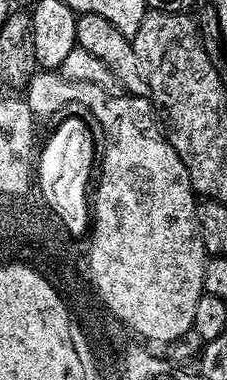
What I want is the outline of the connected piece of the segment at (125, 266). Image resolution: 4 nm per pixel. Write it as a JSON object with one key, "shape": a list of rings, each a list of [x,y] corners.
{"shape":[[[38,72],[30,79],[30,82],[24,88],[24,97],[26,103],[30,106],[30,111],[36,116],[42,114],[54,114],[61,108],[65,102],[75,102],[78,106],[87,106],[90,109],[92,117],[98,121],[98,126],[102,129],[102,134],[106,137],[106,143],[100,146],[100,168],[102,164],[102,175],[97,175],[98,191],[92,194],[92,226],[94,222],[94,240],[90,243],[88,250],[94,253],[94,271],[97,275],[98,282],[102,282],[102,294],[106,294],[106,302],[109,303],[123,324],[130,329],[135,335],[143,334],[146,338],[151,338],[154,342],[172,343],[180,336],[184,336],[192,329],[193,317],[197,301],[204,293],[204,272],[206,271],[206,263],[208,255],[202,237],[198,231],[198,207],[196,205],[196,195],[194,185],[190,183],[188,176],[188,168],[184,168],[184,164],[180,160],[180,156],[174,151],[174,147],[169,141],[158,131],[158,126],[154,123],[154,118],[149,114],[152,110],[152,102],[149,97],[135,96],[129,92],[117,92],[118,94],[110,94],[107,87],[97,86],[96,84],[80,84],[79,82],[69,82],[64,80],[62,75],[57,72]]]}

